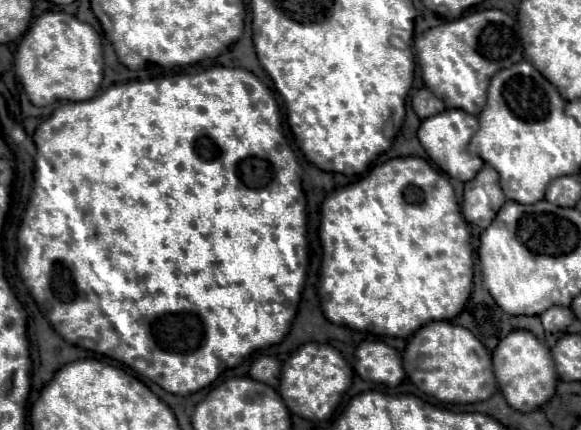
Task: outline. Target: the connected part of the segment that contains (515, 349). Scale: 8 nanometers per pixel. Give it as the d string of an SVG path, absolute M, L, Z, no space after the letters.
M511 331L505 339L501 339L497 349L493 351L493 371L501 393L515 411L531 413L545 405L555 393L557 373L551 351L529 331Z

